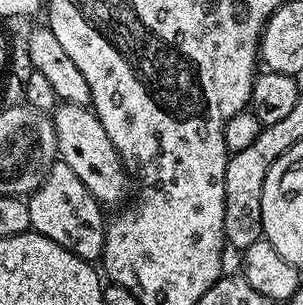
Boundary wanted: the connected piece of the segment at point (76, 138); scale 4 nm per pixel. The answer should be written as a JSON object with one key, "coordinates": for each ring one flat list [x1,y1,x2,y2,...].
{"coordinates":[[60,103,55,108,57,109,51,110,50,116,56,132,56,152,59,160,64,161,66,167,72,168,74,175,78,175,78,179,82,179,82,183,86,183,90,195,94,195,94,199,99,201,101,206,109,207,108,205,118,204,128,193,130,177,126,172,124,162,120,160,114,143,110,143,110,135,106,135,106,127,102,127,102,123,88,105]]}

